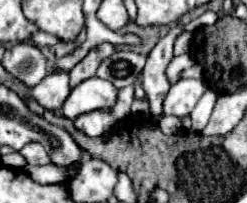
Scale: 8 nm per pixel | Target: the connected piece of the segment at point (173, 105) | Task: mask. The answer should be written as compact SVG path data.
M181 79L179 83L175 83L165 101L163 101L163 113L157 117L151 117L153 123L157 123L161 117L165 115L175 115L179 119L183 119L185 115L189 115L193 111L193 107L197 105L197 101L201 99L201 95L207 91L207 85L199 79Z

